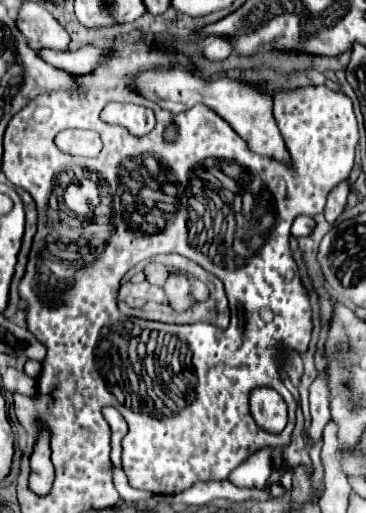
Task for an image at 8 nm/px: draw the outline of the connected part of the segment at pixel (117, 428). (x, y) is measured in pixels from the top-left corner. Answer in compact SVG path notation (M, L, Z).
M104 407L102 413L112 429L112 455L110 455L110 459L116 467L120 467L122 465L122 439L128 433L128 425L126 425L124 417L120 417L120 413L114 407Z

